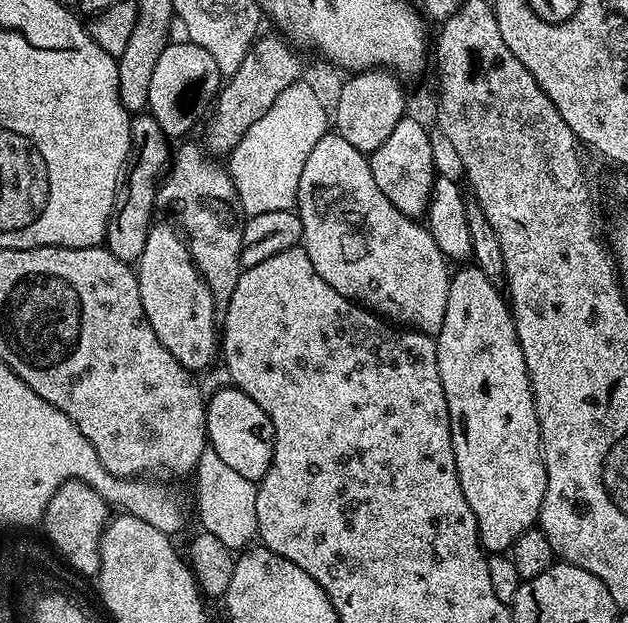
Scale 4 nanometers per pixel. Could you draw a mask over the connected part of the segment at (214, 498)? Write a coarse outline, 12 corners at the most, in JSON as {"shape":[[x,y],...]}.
{"shape":[[206,445],[192,476],[203,531],[257,537],[255,483]]}

